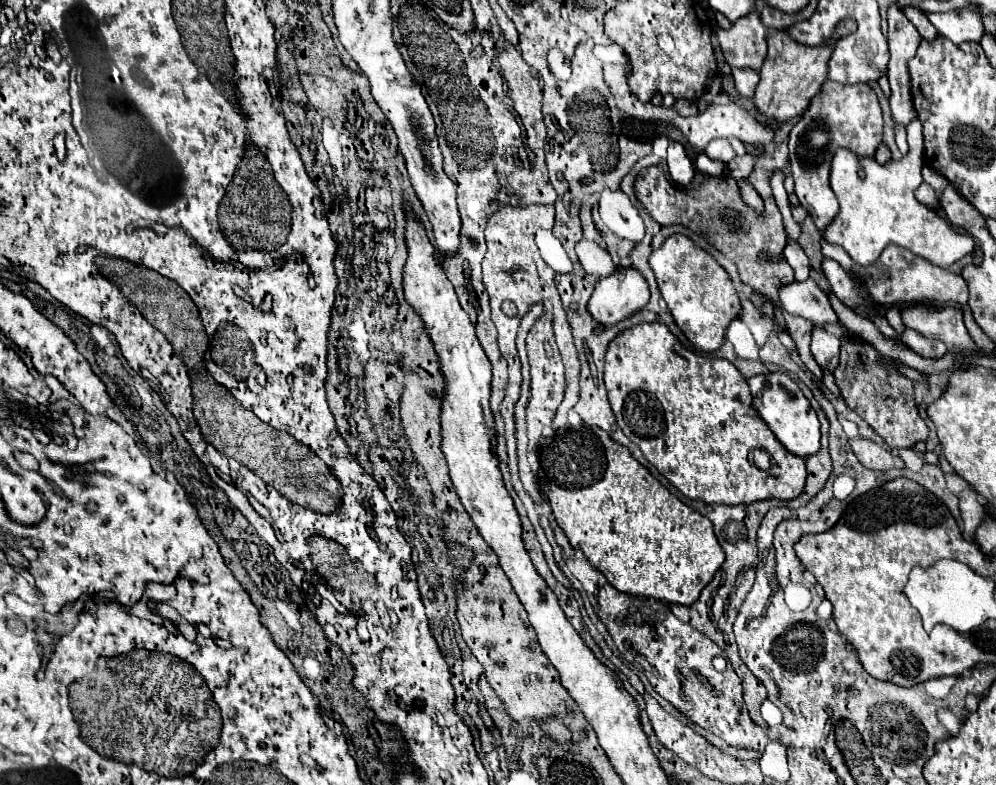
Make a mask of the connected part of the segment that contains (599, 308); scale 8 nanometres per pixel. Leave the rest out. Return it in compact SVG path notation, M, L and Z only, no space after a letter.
M628 267L596 283L588 301L588 313L596 323L610 327L638 313L648 301L650 291L646 279L636 269Z

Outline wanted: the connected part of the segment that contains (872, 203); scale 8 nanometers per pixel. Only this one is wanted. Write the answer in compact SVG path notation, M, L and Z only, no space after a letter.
M914 119L906 127L906 131L910 145L908 155L902 157L900 161L888 161L886 165L870 161L866 165L864 179L858 177L860 161L850 151L840 149L832 159L830 187L840 201L840 213L824 229L824 241L844 247L846 253L852 257L852 261L856 261L858 265L866 267L874 263L892 241L940 267L948 267L974 251L976 243L970 239L970 235L960 235L960 231L938 219L936 213L930 213L930 209L922 207L916 201L914 191L922 183L920 169L924 165L920 121Z

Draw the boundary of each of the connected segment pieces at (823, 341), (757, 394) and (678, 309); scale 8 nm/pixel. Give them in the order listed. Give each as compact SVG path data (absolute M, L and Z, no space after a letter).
M814 327L812 331L812 355L816 359L816 363L826 369L826 371L834 371L834 367L838 365L838 357L840 357L840 339L826 333L820 327Z
M762 373L748 379L752 405L776 439L794 455L808 457L820 449L820 421L800 387L786 373Z
M680 233L670 235L662 247L650 255L650 267L656 275L658 289L686 339L704 353L720 349L726 327L740 313L740 299L724 267L720 267L712 255Z

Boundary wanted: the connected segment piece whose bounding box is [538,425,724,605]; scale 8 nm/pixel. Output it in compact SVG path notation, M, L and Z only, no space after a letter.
M582 425L578 429L560 431L540 449L538 459L540 489L544 489L550 501L556 523L570 539L570 545L580 549L618 591L640 599L690 605L700 597L704 585L710 583L718 567L724 563L724 551L718 545L712 523L660 485L626 447L610 439L600 427Z

